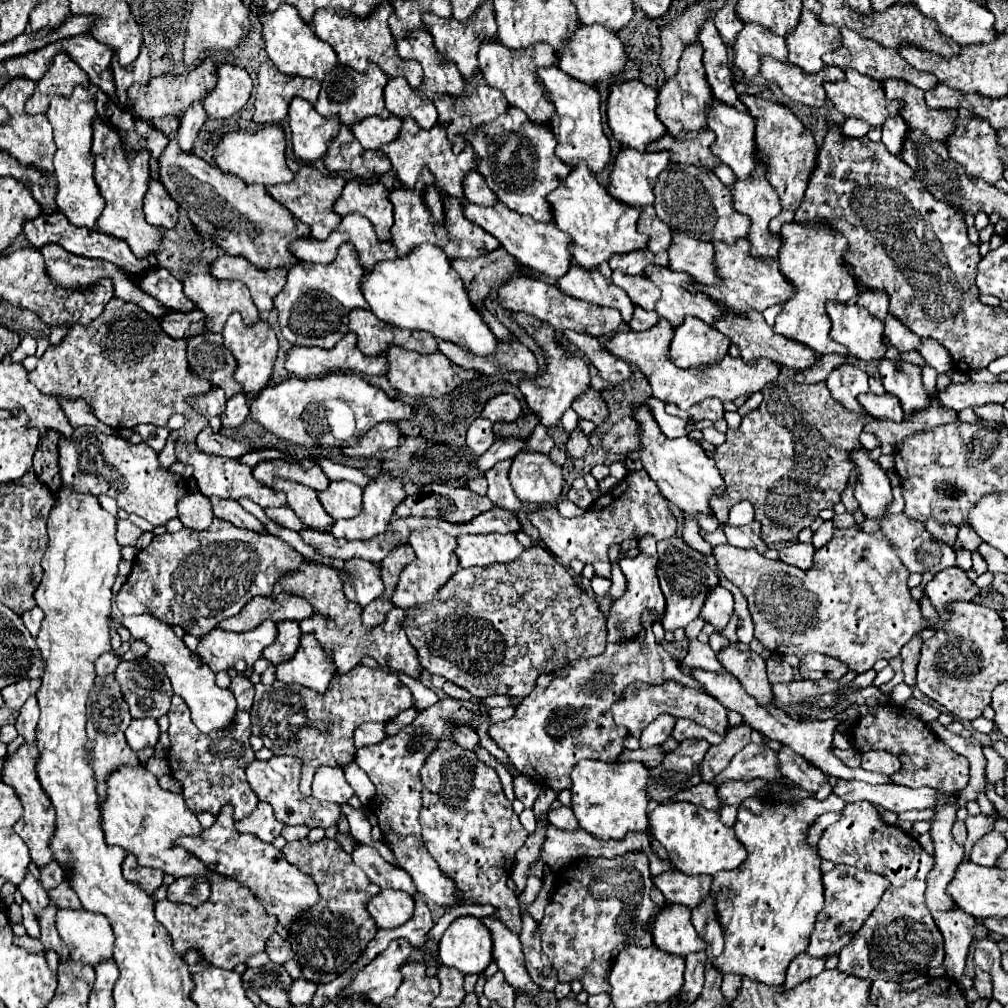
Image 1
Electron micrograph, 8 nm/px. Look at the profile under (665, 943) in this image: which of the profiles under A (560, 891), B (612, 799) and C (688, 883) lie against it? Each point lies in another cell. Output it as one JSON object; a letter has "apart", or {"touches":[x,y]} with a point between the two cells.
{"A":{"touches":[652,924]},"B":"apart","C":{"touches":[680,904]}}

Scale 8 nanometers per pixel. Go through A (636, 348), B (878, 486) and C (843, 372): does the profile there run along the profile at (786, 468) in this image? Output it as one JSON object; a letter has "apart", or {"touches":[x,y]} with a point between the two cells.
{"A":{"touches":[768,383]},"B":{"touches":[850,457]},"C":{"touches":[841,404]}}

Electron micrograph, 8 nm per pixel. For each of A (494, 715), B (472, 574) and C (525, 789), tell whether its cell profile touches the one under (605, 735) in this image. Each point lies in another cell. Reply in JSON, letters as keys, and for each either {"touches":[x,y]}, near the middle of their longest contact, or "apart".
{"A":{"touches":[505,719]},"B":{"touches":[561,666]},"C":{"touches":[526,775]}}

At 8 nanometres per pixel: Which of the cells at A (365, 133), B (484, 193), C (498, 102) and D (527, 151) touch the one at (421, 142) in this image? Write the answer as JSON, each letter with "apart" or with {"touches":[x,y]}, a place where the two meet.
{"A":{"touches":[395,138]},"B":{"touches":[462,184]},"C":{"touches":[449,140]},"D":{"touches":[474,154]}}

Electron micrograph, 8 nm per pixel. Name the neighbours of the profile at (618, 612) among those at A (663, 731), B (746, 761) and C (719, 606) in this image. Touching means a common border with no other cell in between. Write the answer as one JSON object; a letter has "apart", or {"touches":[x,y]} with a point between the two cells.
{"A":"apart","B":"apart","C":"apart"}

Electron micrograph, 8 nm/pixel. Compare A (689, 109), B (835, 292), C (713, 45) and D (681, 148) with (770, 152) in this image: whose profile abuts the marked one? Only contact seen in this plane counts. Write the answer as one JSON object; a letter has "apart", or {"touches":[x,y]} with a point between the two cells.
{"A":"apart","B":{"touches":[782,225]},"C":{"touches":[741,102]},"D":"apart"}

